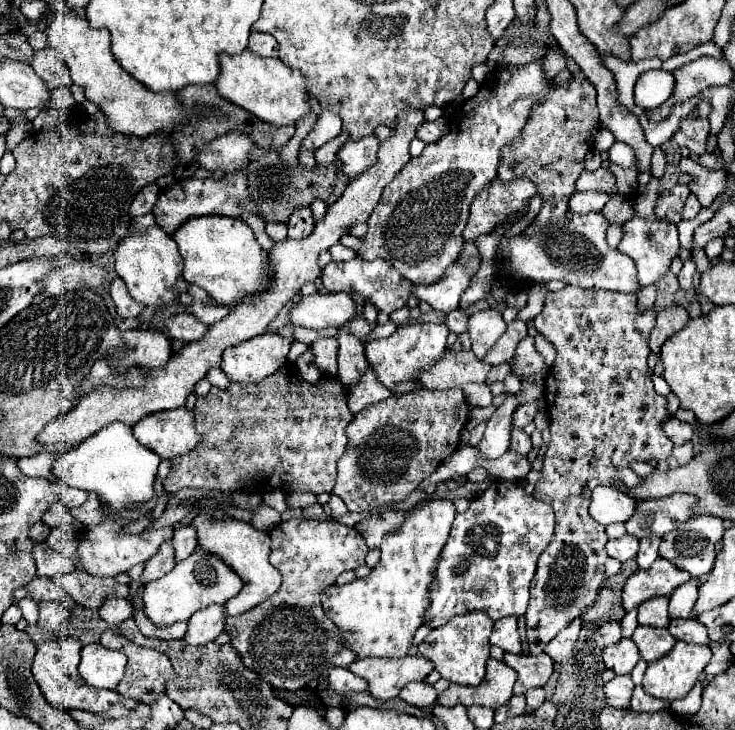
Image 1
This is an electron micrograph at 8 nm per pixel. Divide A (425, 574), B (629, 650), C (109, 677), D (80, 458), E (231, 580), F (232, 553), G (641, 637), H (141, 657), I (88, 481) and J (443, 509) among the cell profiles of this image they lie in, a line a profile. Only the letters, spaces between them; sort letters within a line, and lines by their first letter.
A J
B
C
D I
E
F
G
H

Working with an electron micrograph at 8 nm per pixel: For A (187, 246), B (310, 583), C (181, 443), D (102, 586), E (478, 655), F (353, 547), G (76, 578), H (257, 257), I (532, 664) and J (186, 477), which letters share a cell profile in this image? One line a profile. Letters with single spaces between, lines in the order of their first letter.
A H
B F
C
D G
E
I
J

